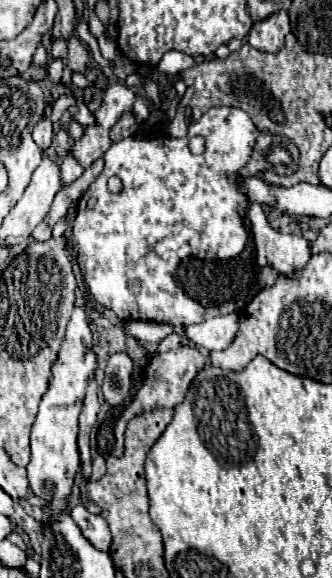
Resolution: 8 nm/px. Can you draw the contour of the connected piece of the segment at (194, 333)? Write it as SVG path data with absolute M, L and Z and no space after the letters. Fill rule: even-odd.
M226 314L216 316L210 320L204 320L200 324L190 324L182 328L182 334L192 340L196 346L204 346L208 350L224 350L232 344L234 336L238 332L238 314Z

